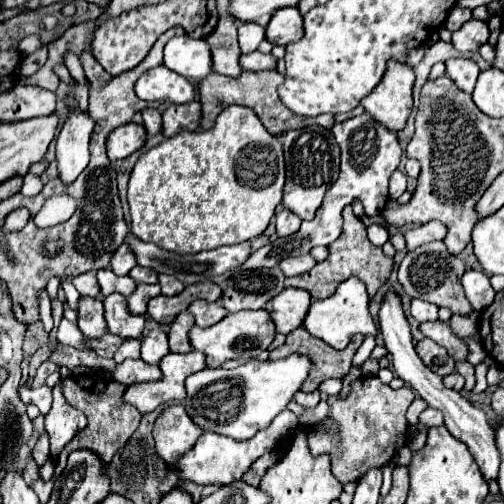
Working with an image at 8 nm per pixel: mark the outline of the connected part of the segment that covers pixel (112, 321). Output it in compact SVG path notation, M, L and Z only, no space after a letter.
M110 294L104 298L104 318L108 332L120 338L140 338L144 330L144 316L134 316L128 310L126 298Z

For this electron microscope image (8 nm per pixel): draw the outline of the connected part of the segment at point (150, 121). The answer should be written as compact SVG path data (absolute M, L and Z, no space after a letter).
M146 108L142 112L142 118L144 118L144 128L148 132L148 136L154 136L160 132L162 124L160 124L160 112L154 110L154 108Z

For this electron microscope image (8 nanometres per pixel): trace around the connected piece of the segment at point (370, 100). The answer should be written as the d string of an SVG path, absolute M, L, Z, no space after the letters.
M388 62L380 84L360 100L366 112L370 112L380 124L398 132L404 128L406 118L412 112L412 84L414 72L404 62Z

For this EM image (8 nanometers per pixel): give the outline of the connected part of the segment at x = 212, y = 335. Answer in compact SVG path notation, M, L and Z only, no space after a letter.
M244 310L244 312L228 314L226 318L222 318L218 324L210 328L192 326L188 332L188 338L194 350L200 350L202 354L206 354L206 366L218 368L226 360L248 362L248 360L254 360L260 352L268 350L268 346L274 340L274 322L266 310Z

